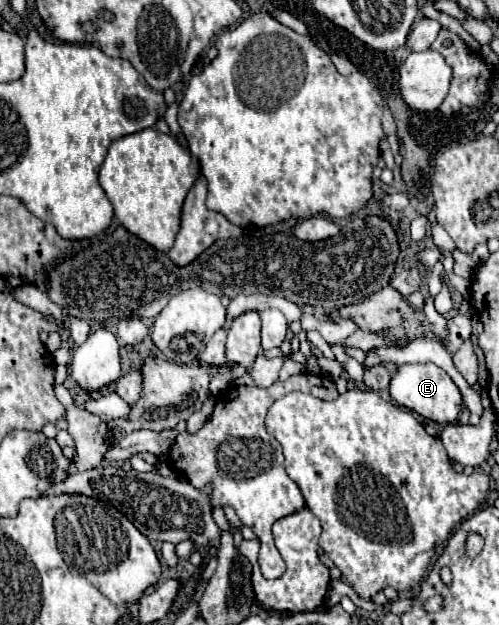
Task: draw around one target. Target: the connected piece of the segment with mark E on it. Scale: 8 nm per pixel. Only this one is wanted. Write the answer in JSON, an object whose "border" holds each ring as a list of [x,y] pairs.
{"border":[[[413,363],[413,365],[399,365],[389,383],[391,401],[401,407],[407,407],[425,419],[437,421],[441,425],[455,423],[461,413],[461,391],[451,381],[451,377],[433,363]]]}

